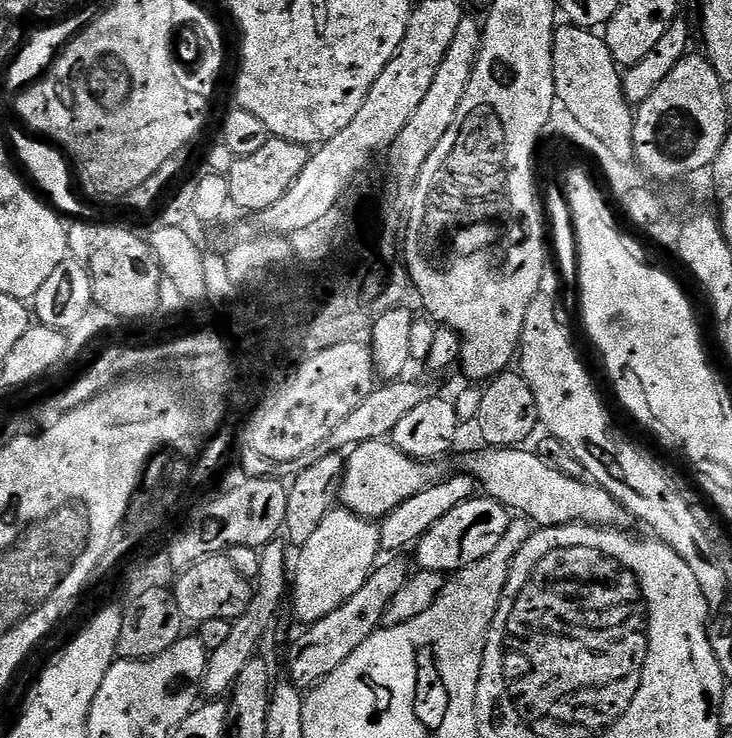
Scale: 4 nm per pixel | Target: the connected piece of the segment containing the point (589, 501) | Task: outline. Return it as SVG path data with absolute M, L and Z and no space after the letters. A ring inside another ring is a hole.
M486 447L478 453L463 457L463 471L477 485L484 484L483 495L498 500L505 508L527 518L540 528L553 528L563 524L594 524L597 526L624 526L630 520L627 512L605 488L596 484L566 478L554 466L542 462L535 451L527 447Z

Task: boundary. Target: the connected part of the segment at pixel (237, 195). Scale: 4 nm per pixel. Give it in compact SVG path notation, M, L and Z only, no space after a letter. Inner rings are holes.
M269 138L266 146L249 156L237 156L227 174L230 198L235 207L244 212L264 212L275 209L276 203L294 186L294 182L306 170L310 152L305 145L289 140Z

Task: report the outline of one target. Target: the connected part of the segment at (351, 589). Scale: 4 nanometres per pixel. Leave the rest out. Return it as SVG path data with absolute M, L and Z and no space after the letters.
M343 506L333 507L332 511L326 514L326 518L322 518L318 530L307 540L306 546L298 550L297 556L300 557L297 560L295 557L294 560L294 579L290 584L290 600L296 603L297 618L305 620L305 625L311 626L326 618L328 614L334 614L338 606L354 598L354 594L358 594L358 590L366 586L366 582L378 567L376 555L381 555L381 552L380 530L373 521L366 520L363 516L356 516Z

